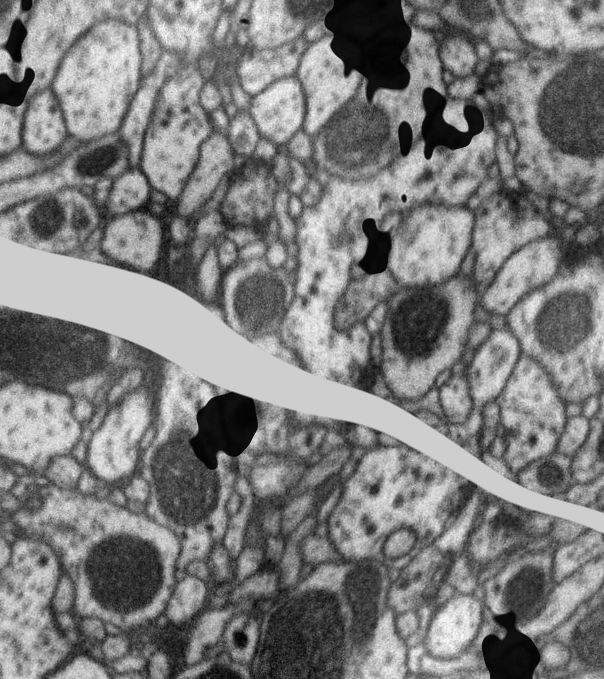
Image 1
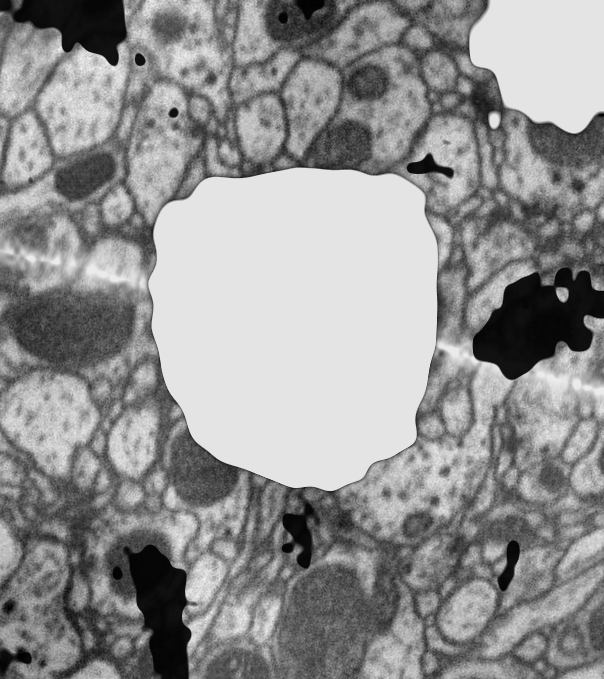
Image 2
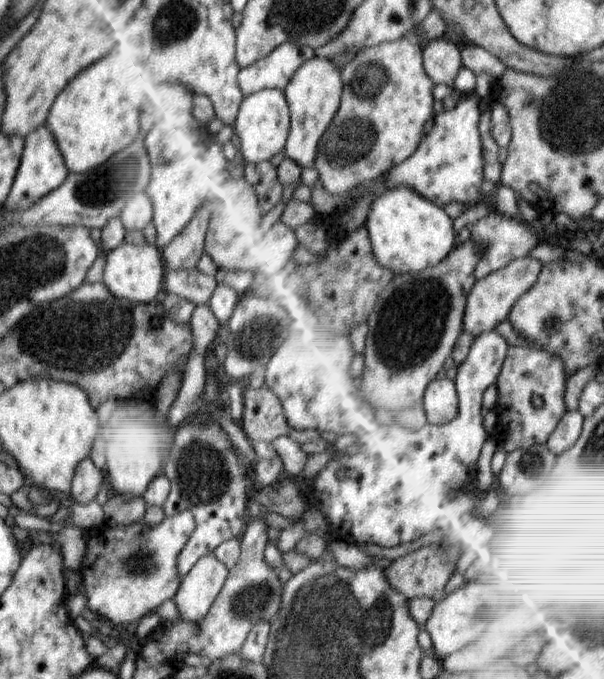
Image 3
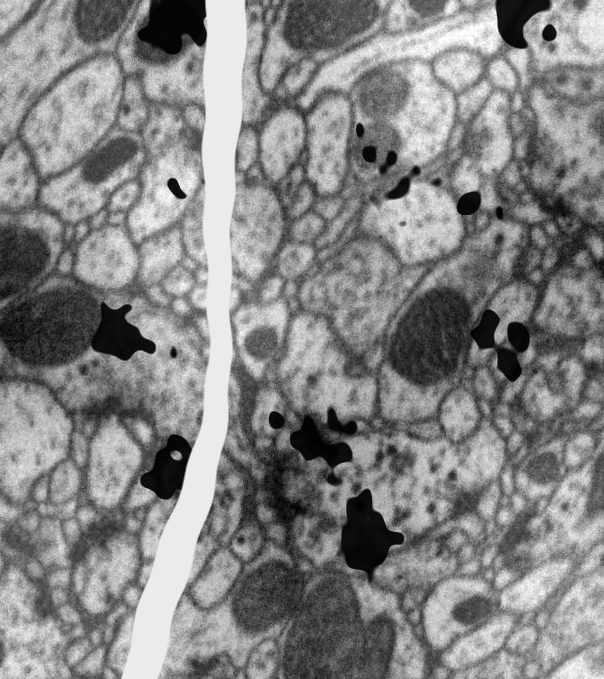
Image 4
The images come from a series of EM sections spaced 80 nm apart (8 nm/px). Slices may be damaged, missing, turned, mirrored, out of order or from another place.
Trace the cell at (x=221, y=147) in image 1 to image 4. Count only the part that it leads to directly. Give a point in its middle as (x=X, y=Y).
(x=160, y=254)

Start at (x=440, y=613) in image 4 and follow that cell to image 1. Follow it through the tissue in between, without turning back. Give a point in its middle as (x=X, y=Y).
(x=455, y=626)

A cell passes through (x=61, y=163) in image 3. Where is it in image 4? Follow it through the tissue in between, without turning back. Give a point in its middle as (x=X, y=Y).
(x=13, y=185)

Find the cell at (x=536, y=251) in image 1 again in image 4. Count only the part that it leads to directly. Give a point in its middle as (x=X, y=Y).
(x=509, y=312)

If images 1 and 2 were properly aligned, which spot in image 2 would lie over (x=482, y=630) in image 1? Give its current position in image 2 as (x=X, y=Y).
(x=499, y=613)

